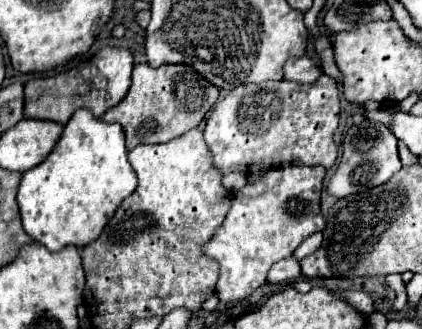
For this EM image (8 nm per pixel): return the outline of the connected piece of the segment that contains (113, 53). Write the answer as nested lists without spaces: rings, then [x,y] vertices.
[[[102,48],[92,60],[78,68],[56,74],[52,78],[32,78],[24,86],[24,116],[36,120],[54,120],[62,126],[80,108],[90,110],[96,118],[116,106],[130,88],[130,74],[134,68],[132,54],[126,48]]]

